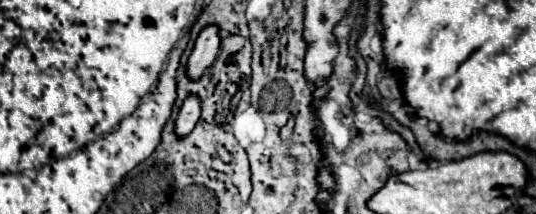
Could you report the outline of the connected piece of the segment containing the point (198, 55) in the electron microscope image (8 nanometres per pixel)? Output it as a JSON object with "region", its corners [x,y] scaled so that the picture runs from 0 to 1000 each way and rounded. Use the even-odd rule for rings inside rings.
{"region":[[[386,117],[364,192],[360,248],[356,248],[353,294],[349,294],[349,350],[356,369],[371,369],[397,304],[397,285],[405,276],[409,220],[412,220],[409,126],[405,117]]]}

